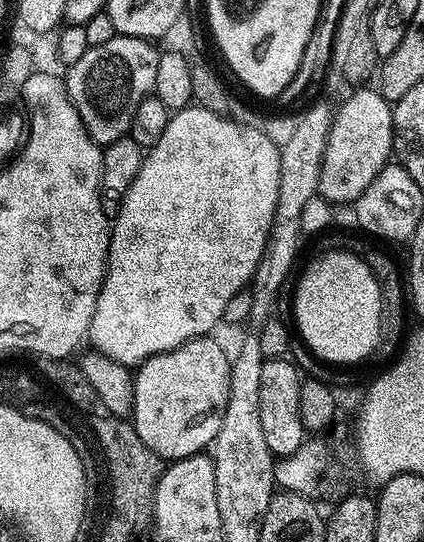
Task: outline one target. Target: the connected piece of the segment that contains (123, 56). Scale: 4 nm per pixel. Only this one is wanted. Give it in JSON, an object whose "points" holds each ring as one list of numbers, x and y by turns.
{"points":[[115,34,104,45,88,47,80,61,65,72,66,92,80,113,82,124,92,141,105,145,130,134,136,105,153,92,156,85,156,65,159,48,149,39,137,39]]}

